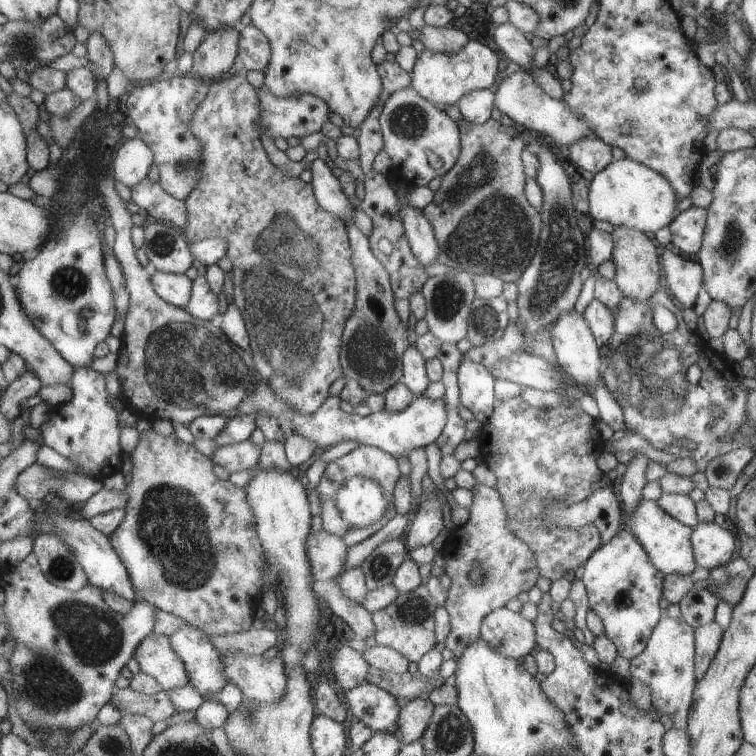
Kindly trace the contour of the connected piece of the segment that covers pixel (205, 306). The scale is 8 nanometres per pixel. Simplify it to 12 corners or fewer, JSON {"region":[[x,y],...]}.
{"region":[[204,276],[192,280],[189,304],[193,318],[216,322],[218,304]]}

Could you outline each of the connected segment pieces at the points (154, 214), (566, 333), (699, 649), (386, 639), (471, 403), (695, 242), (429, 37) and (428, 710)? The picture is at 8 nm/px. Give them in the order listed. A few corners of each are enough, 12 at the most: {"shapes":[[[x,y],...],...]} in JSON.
{"shapes":[[[143,178],[131,201],[149,219],[185,226],[185,204]],[[583,314],[549,328],[558,366],[591,390],[605,372]],[[715,621],[694,629],[693,676],[709,668],[723,628]],[[423,583],[371,613],[376,644],[417,662],[437,646]],[[462,356],[459,402],[481,424],[494,406],[494,381]],[[691,205],[668,224],[670,247],[695,258],[707,212]],[[425,23],[419,41],[431,52],[453,54],[468,41],[453,27]],[[427,698],[400,704],[402,743],[419,741],[433,714]]]}

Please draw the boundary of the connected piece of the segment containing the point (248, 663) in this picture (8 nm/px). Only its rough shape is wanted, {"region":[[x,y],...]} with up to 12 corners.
{"region":[[229,652],[225,682],[269,704],[285,692],[283,660]]}

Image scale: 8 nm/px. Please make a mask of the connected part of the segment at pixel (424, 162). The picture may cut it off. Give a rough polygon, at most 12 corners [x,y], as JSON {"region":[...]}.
{"region":[[410,85],[387,96],[383,152],[411,186],[461,154],[458,124]]}

